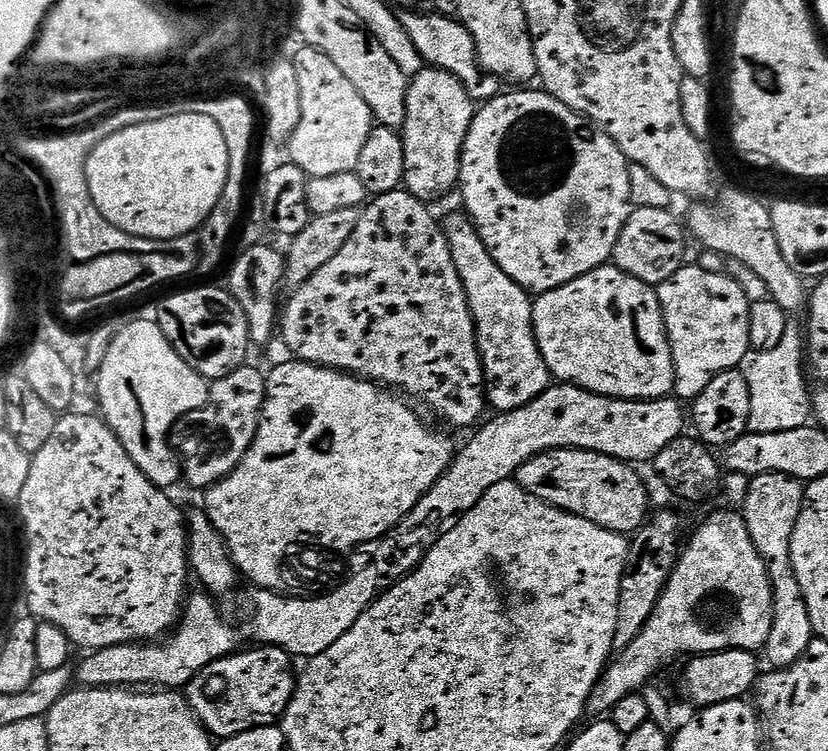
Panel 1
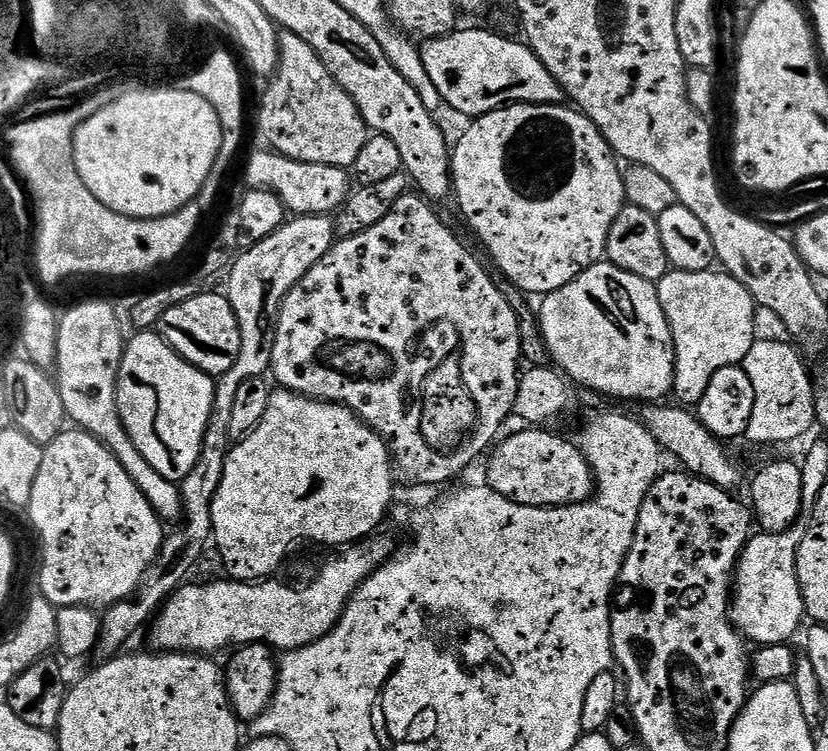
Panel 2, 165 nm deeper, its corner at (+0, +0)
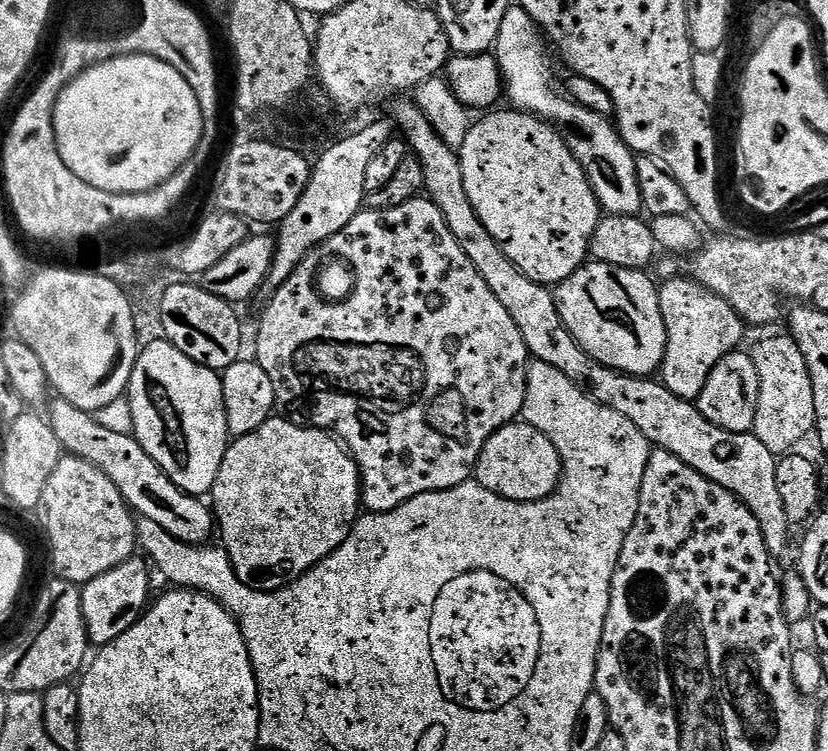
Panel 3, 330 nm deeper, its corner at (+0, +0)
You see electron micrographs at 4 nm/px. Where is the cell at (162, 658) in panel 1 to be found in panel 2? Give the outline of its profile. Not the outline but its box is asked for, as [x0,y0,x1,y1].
[151,534,392,654]

